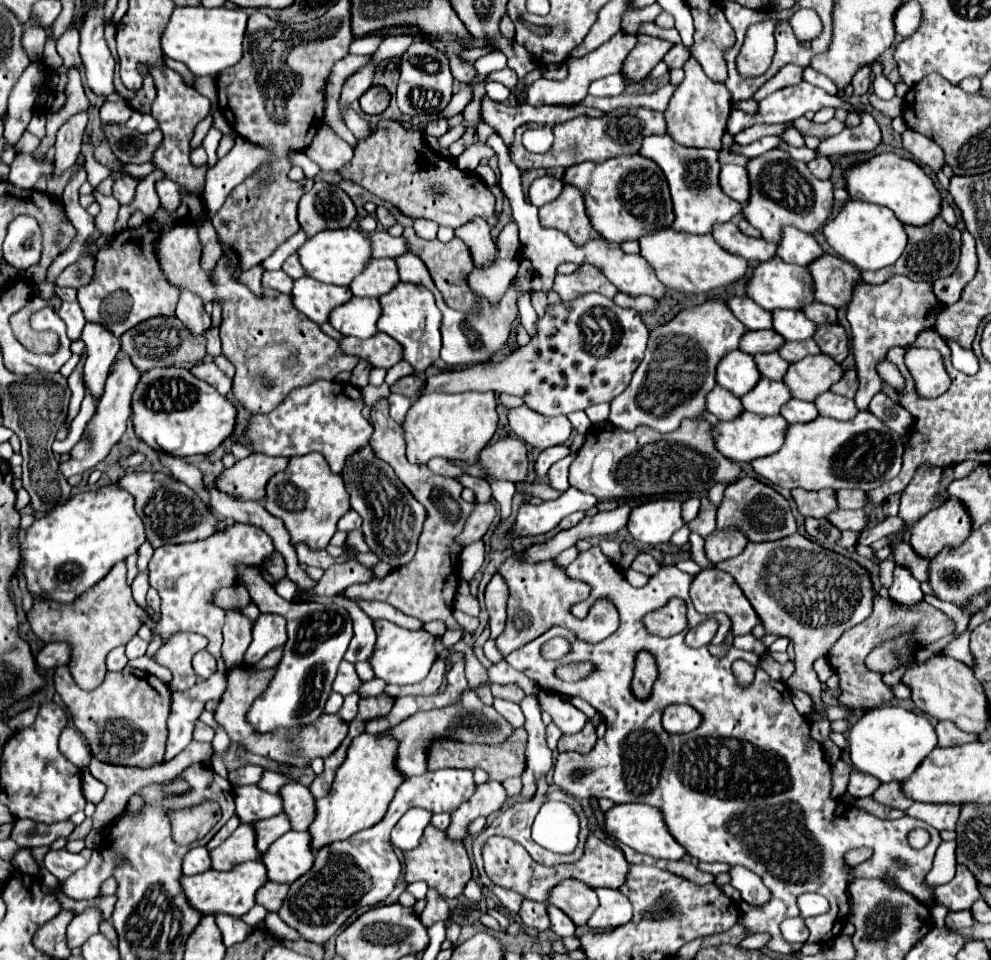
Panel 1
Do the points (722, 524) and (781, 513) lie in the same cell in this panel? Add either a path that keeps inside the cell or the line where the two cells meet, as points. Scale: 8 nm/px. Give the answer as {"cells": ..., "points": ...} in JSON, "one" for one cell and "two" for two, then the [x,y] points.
{"cells":"one","points":[[752,516]]}

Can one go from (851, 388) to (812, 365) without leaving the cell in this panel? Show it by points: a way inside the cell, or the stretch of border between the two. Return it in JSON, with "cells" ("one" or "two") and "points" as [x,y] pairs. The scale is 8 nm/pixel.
{"cells":"two","points":[[831,390],[832,385],[836,385],[836,383],[840,381],[840,379],[843,377],[844,370]]}

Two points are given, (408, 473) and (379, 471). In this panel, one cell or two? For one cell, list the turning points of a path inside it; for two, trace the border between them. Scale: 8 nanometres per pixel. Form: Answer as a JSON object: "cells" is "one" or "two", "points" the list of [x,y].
{"cells":"two","points":[[369,443],[373,447],[374,453],[382,461],[391,465],[399,480],[407,486],[410,493],[425,507],[426,520],[424,526]]}

